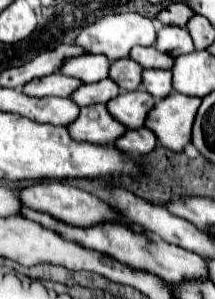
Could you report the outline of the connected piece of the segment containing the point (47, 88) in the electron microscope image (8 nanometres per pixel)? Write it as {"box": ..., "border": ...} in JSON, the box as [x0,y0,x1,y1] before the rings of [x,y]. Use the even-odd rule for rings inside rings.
{"box":[24,73,82,97],"border":[[[60,73],[46,75],[42,79],[34,79],[26,83],[24,93],[30,97],[68,97],[82,81],[74,77],[64,77]]]}

